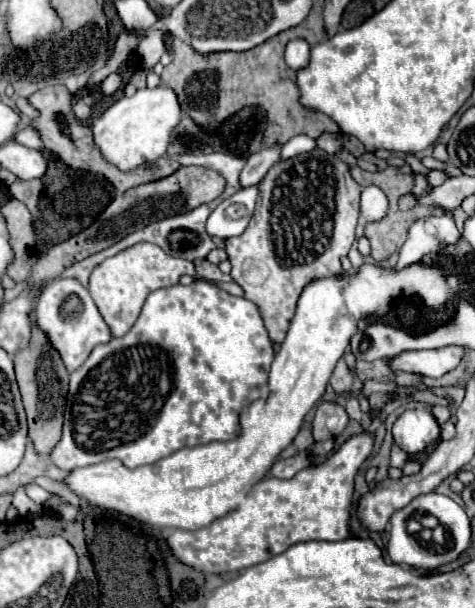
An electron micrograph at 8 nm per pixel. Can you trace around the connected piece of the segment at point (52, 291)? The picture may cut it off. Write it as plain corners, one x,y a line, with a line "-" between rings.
55,279
41,291
41,297
37,301
37,325
49,335
67,371
79,369
95,345
111,341
109,325
97,311
89,291
77,279

